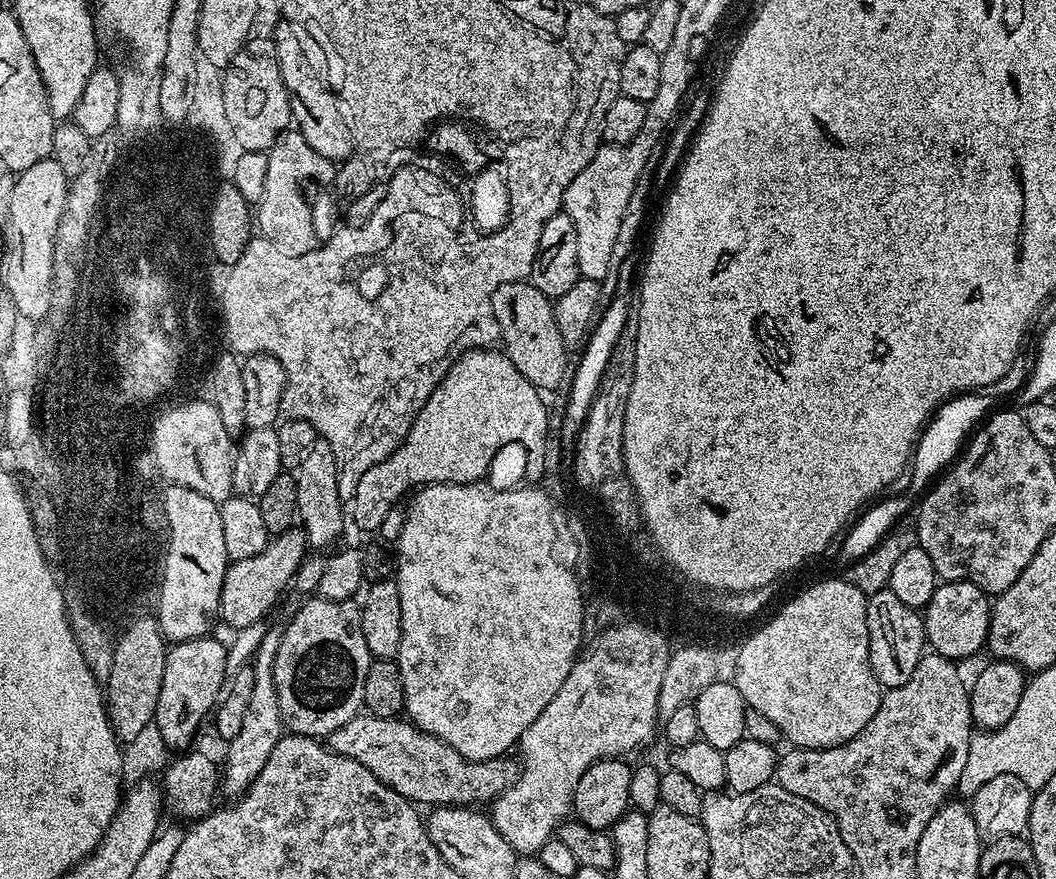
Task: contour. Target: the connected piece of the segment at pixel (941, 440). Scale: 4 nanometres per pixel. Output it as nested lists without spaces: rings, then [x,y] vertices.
[[[982,392],[963,393],[945,401],[933,413],[928,424],[921,431],[920,439],[917,440],[913,449],[913,457],[908,472],[912,491],[917,492],[917,494],[923,493],[929,487],[931,480],[948,466],[946,464],[955,461],[969,436],[991,409],[990,400],[984,395],[986,394]]]

